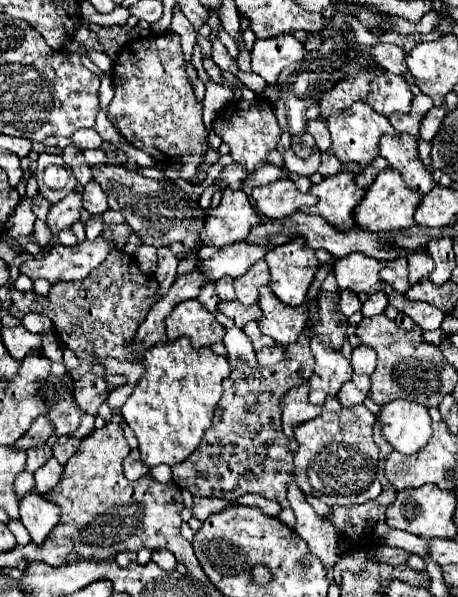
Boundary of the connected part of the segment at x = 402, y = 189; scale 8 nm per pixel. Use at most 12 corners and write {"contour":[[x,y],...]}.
{"contour":[[394,168],[378,174],[352,216],[368,232],[414,226],[420,196]]}

